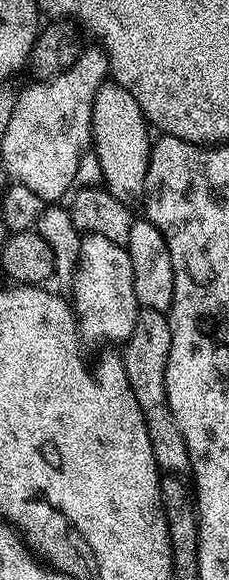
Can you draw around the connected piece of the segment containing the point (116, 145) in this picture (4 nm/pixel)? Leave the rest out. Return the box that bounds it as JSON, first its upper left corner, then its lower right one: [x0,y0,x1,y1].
[91,83,153,206]

